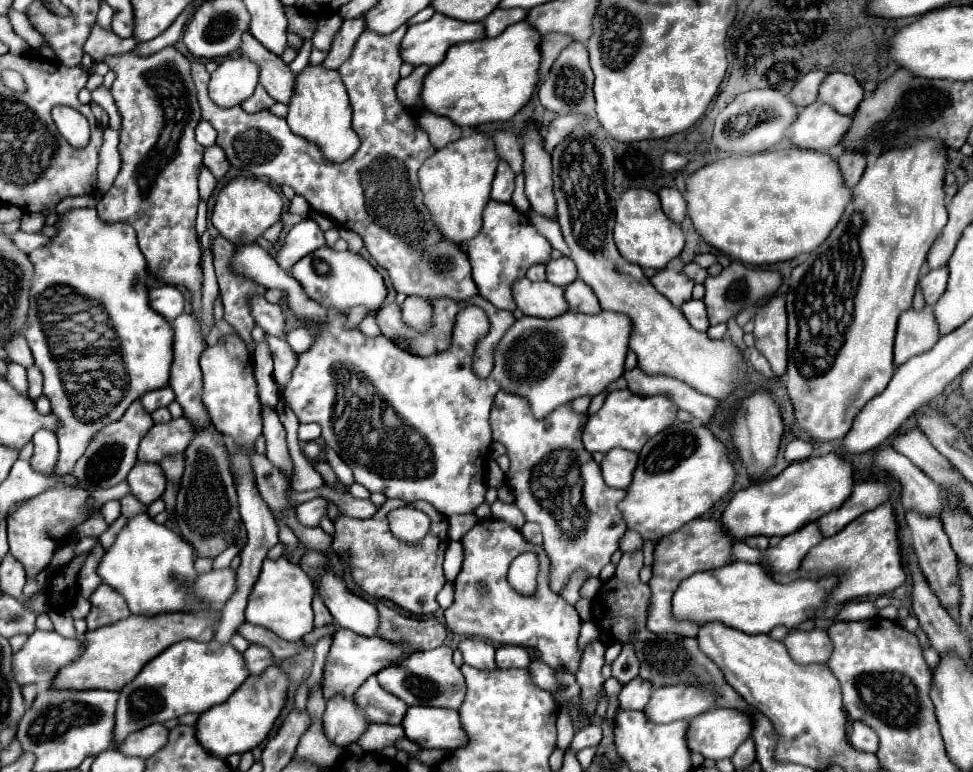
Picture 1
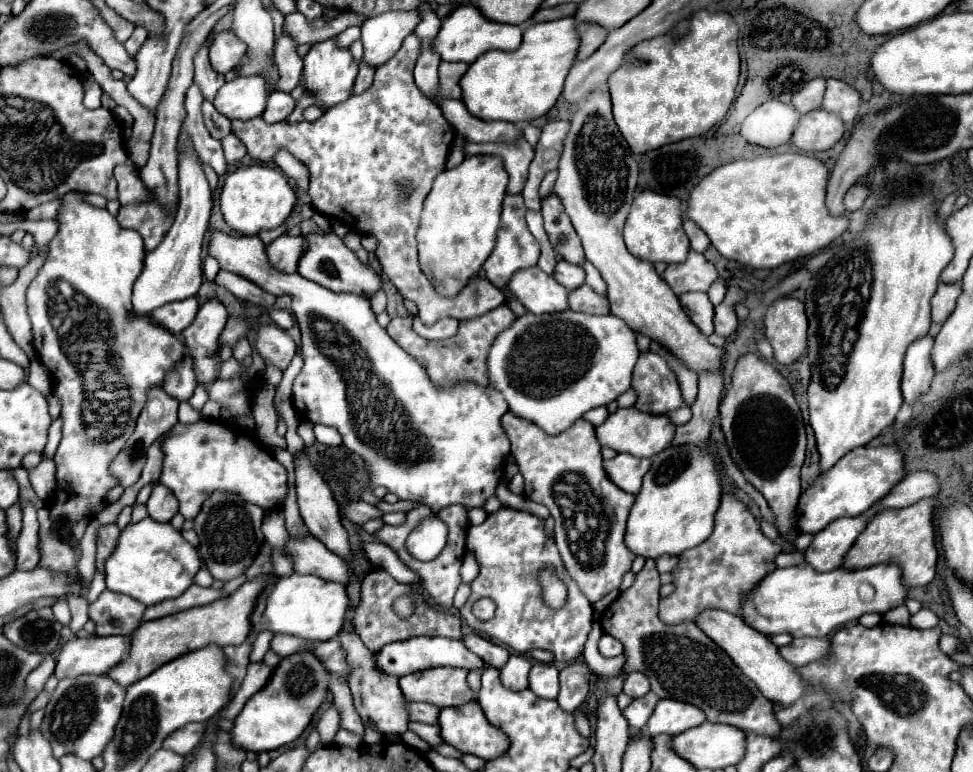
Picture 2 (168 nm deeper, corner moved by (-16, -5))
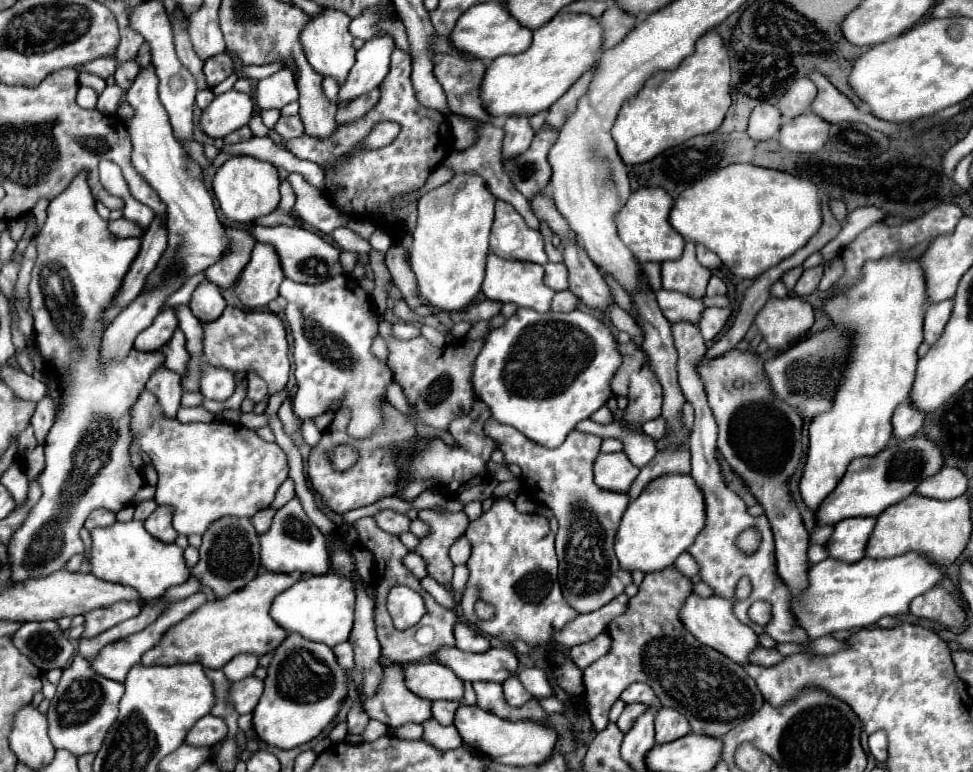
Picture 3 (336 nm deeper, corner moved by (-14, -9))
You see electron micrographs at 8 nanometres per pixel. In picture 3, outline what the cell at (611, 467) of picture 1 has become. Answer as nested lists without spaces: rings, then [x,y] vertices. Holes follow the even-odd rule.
[[[600,453],[594,463],[594,483],[608,491],[628,493],[632,481],[638,477],[638,467],[634,467],[628,457],[620,453]]]

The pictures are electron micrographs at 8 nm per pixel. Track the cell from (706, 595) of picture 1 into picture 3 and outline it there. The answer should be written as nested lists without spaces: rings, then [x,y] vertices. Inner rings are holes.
[[[906,553],[890,559],[868,559],[858,563],[840,563],[824,559],[808,569],[808,587],[792,595],[792,613],[798,625],[810,639],[830,635],[844,629],[862,629],[874,625],[878,619],[898,613],[908,613],[914,597],[936,587],[944,577],[944,569],[934,567],[920,553]]]

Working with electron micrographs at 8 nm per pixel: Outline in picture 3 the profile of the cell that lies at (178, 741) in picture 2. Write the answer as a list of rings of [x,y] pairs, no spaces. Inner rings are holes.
[[[206,715],[202,717],[186,735],[188,745],[216,745],[226,737],[226,723],[222,717],[214,717],[214,715]]]

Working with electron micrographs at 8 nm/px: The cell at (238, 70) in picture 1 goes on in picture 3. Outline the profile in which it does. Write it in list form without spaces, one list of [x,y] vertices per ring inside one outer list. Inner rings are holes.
[[[230,89],[218,95],[210,107],[202,111],[200,125],[210,137],[226,137],[228,133],[248,125],[254,115],[254,99],[248,93]]]

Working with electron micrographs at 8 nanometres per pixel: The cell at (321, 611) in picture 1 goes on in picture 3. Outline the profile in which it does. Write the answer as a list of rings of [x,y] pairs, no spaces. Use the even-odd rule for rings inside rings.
[[[388,663],[382,669],[382,681],[376,695],[364,701],[364,711],[370,719],[376,719],[388,727],[400,727],[430,719],[430,701],[410,693],[404,685],[402,667]]]

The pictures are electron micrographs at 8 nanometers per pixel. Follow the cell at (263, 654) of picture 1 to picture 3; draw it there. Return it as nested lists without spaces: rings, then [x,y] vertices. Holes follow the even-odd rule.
[[[256,675],[244,677],[234,683],[230,697],[232,697],[234,709],[238,711],[238,715],[246,715],[246,713],[254,711],[254,705],[258,703],[262,689],[264,689],[264,681],[258,679]]]

